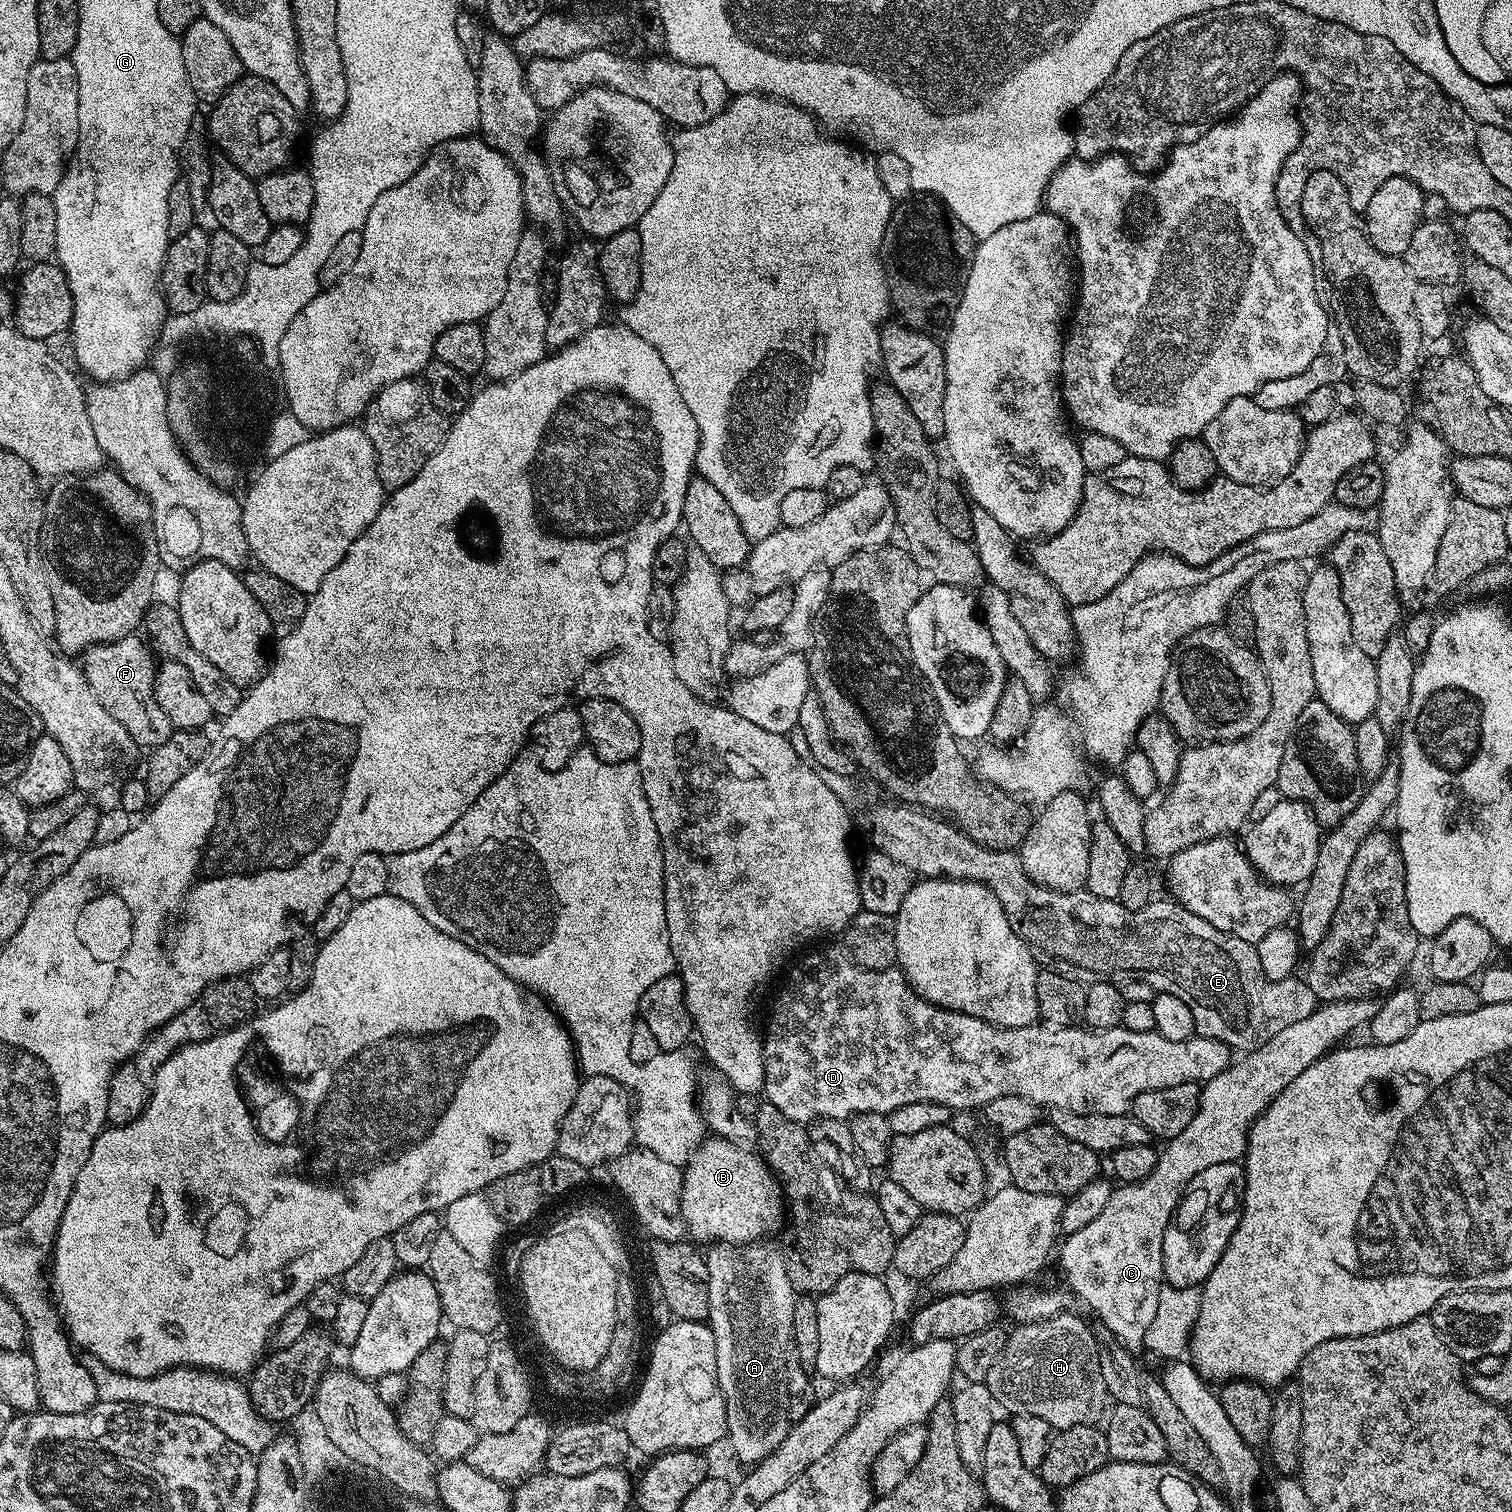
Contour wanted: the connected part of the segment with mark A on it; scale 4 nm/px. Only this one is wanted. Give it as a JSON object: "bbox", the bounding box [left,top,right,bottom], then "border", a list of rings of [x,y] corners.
{"bbox":[706,1242,798,1466],"border":[[[764,1242],[747,1246],[717,1243],[709,1248],[712,1249],[707,1249],[706,1259],[710,1274],[710,1310],[706,1323],[714,1334],[718,1386],[726,1402],[726,1444],[732,1447],[733,1454],[744,1466],[755,1466],[776,1449],[782,1438],[786,1438],[790,1427],[786,1382],[790,1375],[788,1356],[790,1360],[794,1348],[792,1327],[798,1293],[788,1277],[785,1257],[767,1248]]]}

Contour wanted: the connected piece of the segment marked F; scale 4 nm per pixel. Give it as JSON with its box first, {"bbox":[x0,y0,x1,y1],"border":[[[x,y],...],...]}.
{"bbox":[82,634,174,750],"border":[[[133,634],[123,636],[120,640],[115,640],[113,644],[96,644],[89,648],[82,656],[82,667],[86,682],[90,682],[90,690],[94,690],[94,698],[114,714],[114,718],[126,728],[126,734],[134,738],[134,742],[141,749],[151,750],[157,748],[162,742],[166,742],[174,731],[170,718],[162,714],[162,706],[158,706],[158,698],[154,698],[154,678],[156,677],[157,661],[152,660],[154,652],[143,639],[139,640],[139,635]]]}

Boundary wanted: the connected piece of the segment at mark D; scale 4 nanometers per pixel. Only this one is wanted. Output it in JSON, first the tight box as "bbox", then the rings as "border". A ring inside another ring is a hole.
{"bbox":[762,951,1234,1126],"border":[[[843,951],[840,952],[816,952],[813,956],[806,957],[801,964],[793,966],[788,981],[781,986],[780,993],[777,994],[776,1001],[772,1004],[772,1017],[768,1020],[768,1029],[763,1029],[762,1032],[764,1045],[763,1099],[767,1103],[773,1104],[778,1110],[782,1110],[782,1114],[786,1114],[786,1118],[790,1118],[796,1124],[808,1126],[814,1120],[851,1121],[852,1117],[858,1114],[870,1114],[871,1112],[887,1116],[889,1112],[898,1110],[898,1106],[910,1106],[910,1102],[938,1102],[953,1110],[959,1110],[959,1108],[980,1110],[984,1105],[1003,1096],[1021,1096],[1048,1110],[1061,1108],[1063,1112],[1077,1112],[1087,1116],[1090,1114],[1122,1116],[1131,1109],[1134,1098],[1138,1098],[1138,1094],[1146,1094],[1146,1090],[1166,1090],[1166,1086],[1182,1086],[1209,1080],[1222,1074],[1234,1060],[1233,1053],[1227,1044],[1198,1035],[1182,1042],[1170,1042],[1170,1038],[1162,1038],[1162,1034],[1158,1034],[1155,1030],[1135,1032],[1123,1026],[1089,1030],[1084,1026],[1058,1028],[1037,1022],[1021,1028],[998,1028],[994,1024],[987,1024],[985,1020],[979,1020],[965,1012],[939,1008],[937,1004],[930,1003],[908,985],[908,980],[899,967],[893,966],[884,972],[871,972],[861,968],[851,956]]]}

